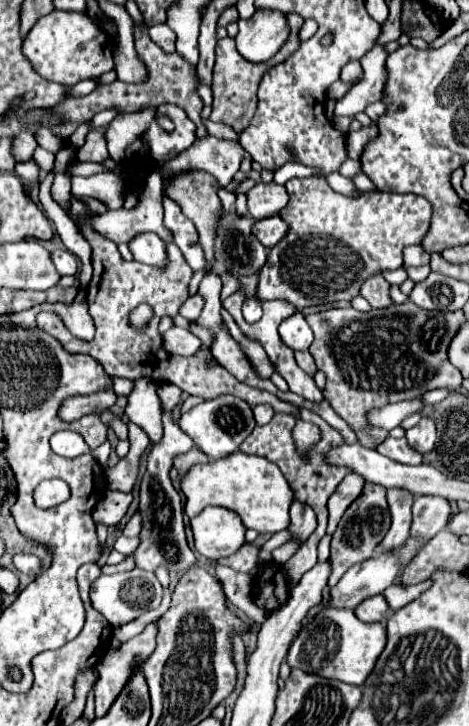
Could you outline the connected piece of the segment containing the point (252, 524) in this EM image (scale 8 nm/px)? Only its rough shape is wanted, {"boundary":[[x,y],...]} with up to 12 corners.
{"boundary":[[245,455],[181,477],[189,517],[207,505],[247,529],[289,525],[293,493],[277,465]]}

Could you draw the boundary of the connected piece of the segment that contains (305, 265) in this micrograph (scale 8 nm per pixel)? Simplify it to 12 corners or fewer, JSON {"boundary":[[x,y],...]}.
{"boundary":[[289,179],[259,299],[351,303],[403,267],[431,203]]}

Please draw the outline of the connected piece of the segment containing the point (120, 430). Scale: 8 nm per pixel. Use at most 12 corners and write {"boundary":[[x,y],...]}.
{"boundary":[[107,409],[101,421],[119,439],[127,439],[127,425],[119,415]]}

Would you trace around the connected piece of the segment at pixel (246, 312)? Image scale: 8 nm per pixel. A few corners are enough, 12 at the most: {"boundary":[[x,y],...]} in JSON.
{"boundary":[[251,299],[243,305],[247,323],[255,323],[262,317],[259,301]]}

